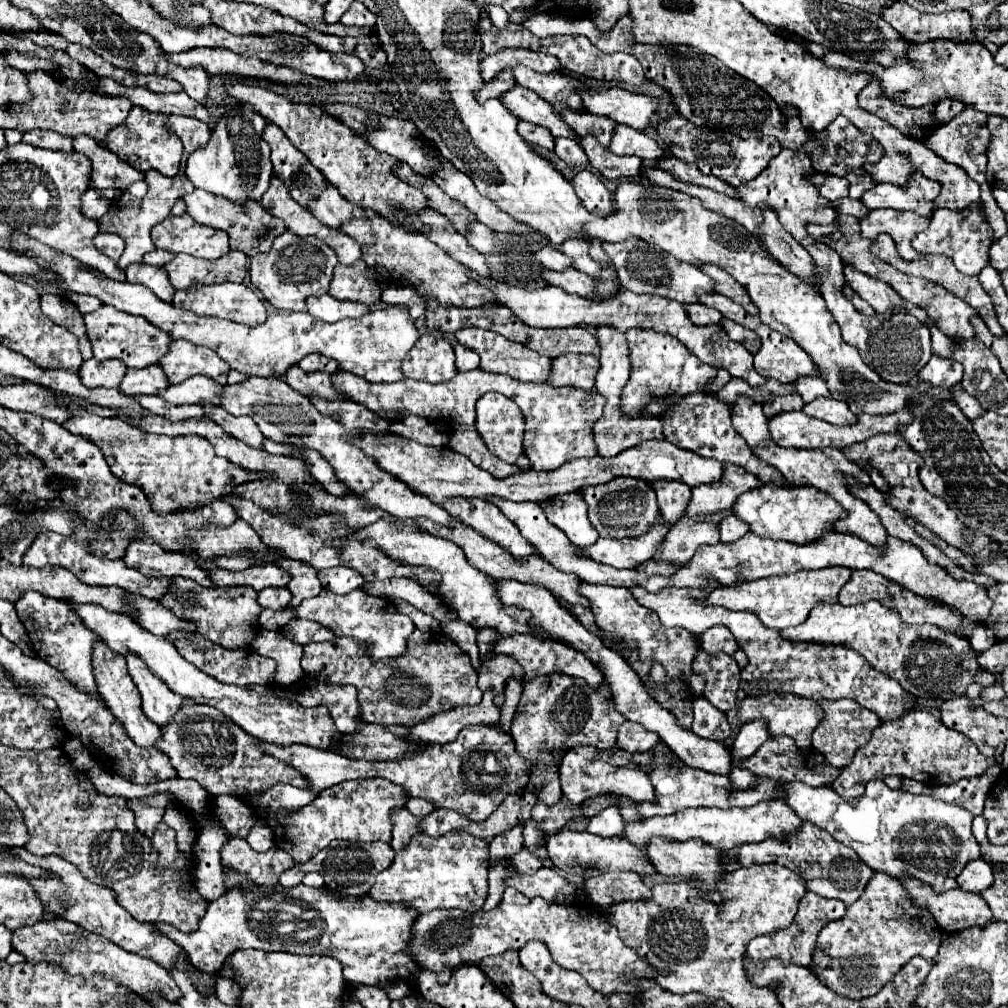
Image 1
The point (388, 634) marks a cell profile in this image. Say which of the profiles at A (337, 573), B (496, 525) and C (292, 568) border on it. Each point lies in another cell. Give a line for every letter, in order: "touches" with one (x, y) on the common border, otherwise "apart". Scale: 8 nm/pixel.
A: touches (341, 594)
B: apart
C: touches (305, 598)

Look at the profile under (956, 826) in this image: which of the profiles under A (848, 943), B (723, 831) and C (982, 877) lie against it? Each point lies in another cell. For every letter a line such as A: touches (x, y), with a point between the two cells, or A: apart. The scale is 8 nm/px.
A: touches (885, 873)
B: touches (789, 808)
C: touches (961, 869)

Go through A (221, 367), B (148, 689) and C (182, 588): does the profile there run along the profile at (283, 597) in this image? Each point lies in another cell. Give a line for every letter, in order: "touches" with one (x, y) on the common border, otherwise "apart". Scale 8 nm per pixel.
A: apart
B: apart
C: touches (258, 602)

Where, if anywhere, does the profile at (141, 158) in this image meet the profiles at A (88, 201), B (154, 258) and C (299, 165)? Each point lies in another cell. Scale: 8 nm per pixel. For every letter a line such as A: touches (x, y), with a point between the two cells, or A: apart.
A: apart
B: apart
C: apart

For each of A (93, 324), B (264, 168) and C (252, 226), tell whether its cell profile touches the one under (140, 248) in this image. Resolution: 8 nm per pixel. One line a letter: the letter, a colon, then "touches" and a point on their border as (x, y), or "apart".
A: apart
B: touches (189, 180)
C: touches (186, 193)

